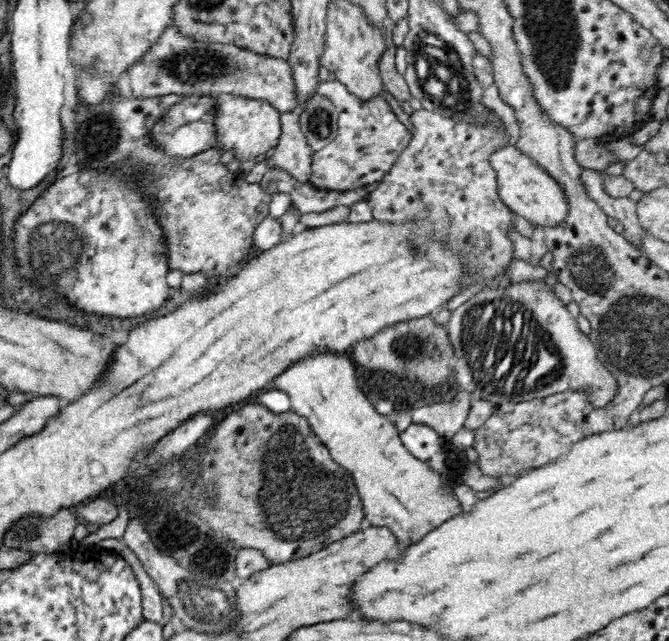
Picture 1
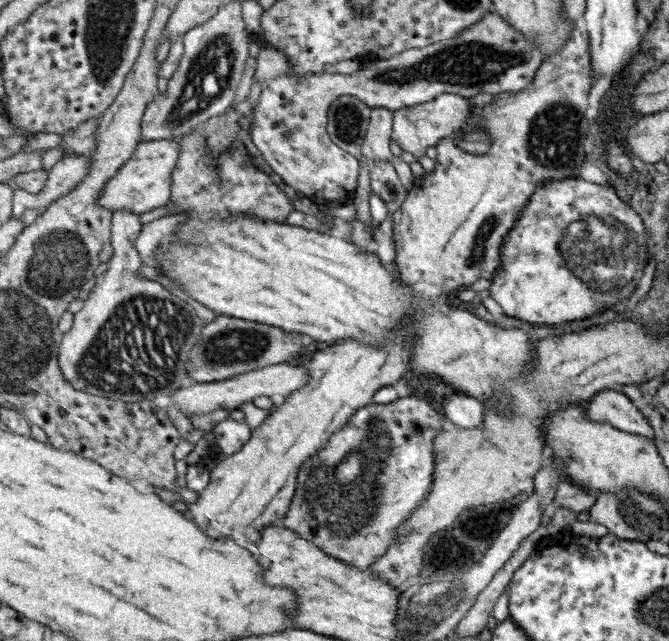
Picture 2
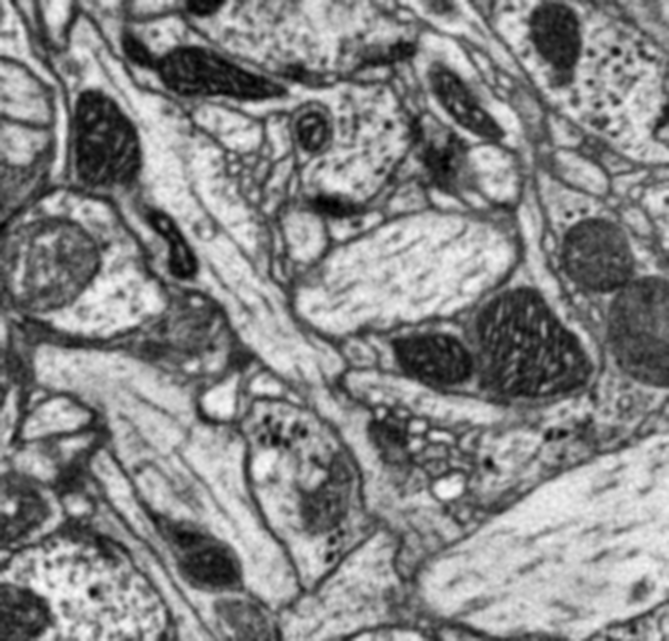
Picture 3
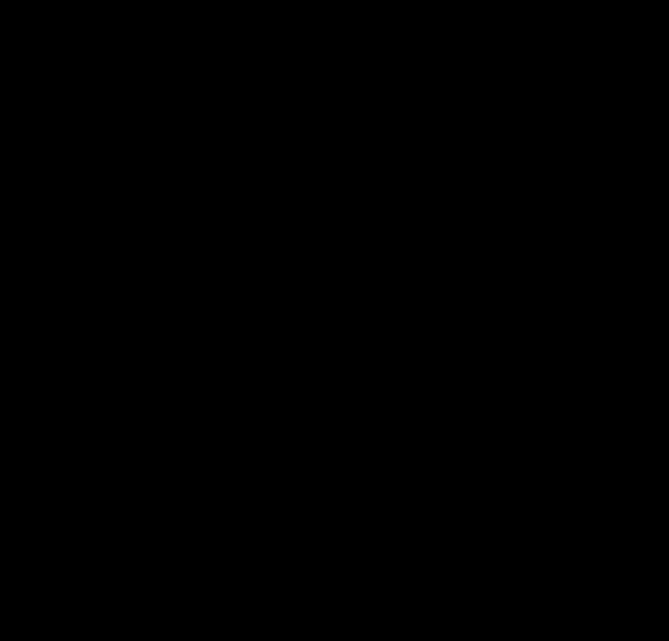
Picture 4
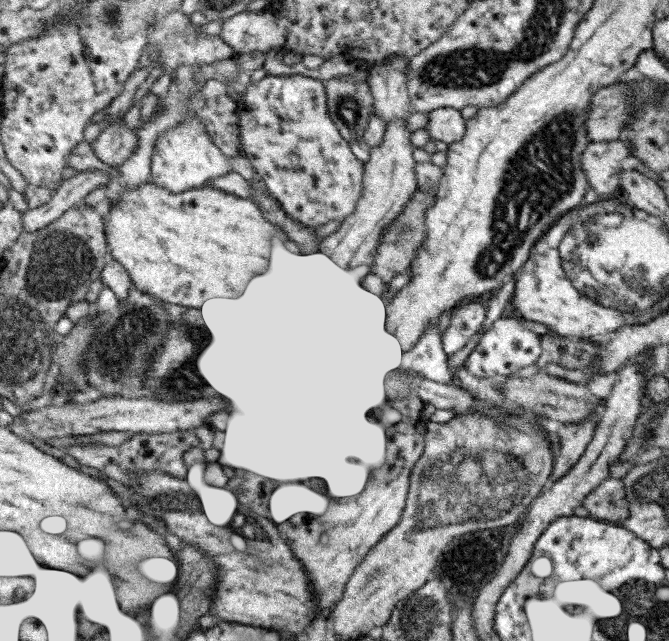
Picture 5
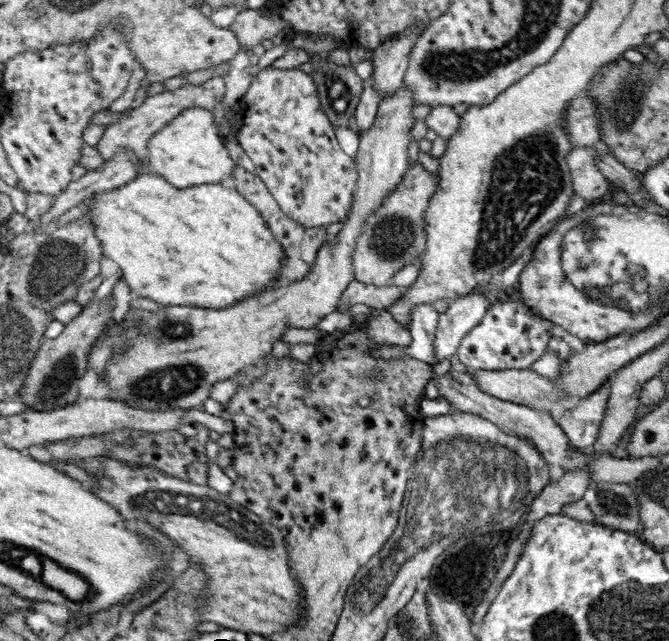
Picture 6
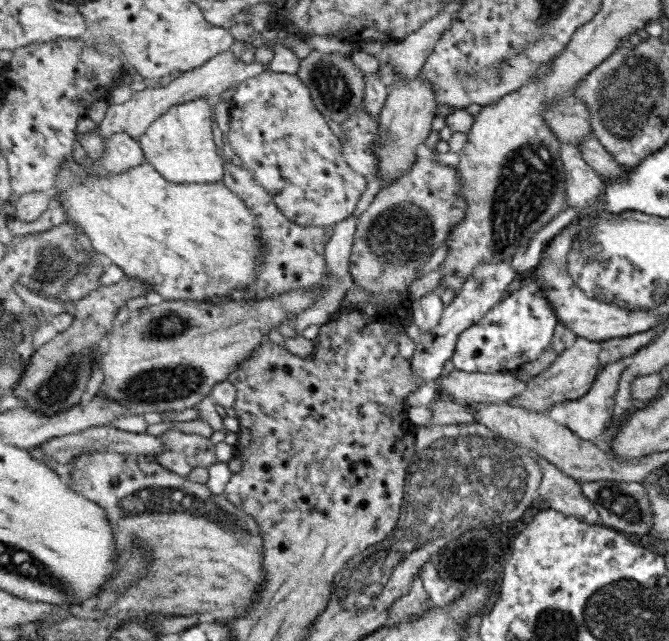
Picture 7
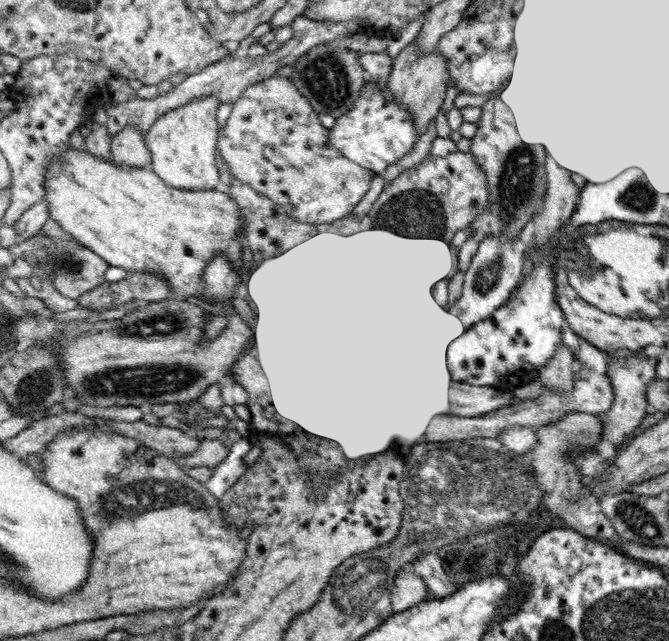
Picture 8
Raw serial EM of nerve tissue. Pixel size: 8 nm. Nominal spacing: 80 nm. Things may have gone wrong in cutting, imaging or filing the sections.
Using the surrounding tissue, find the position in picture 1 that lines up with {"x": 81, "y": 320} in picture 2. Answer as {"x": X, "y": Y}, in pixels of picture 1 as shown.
{"x": 570, "y": 319}

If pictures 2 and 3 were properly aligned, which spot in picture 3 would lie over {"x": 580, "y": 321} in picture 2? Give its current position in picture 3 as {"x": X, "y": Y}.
{"x": 72, "y": 331}

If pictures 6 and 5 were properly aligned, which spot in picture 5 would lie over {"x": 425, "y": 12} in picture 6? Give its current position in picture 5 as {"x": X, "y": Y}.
{"x": 435, "y": 19}

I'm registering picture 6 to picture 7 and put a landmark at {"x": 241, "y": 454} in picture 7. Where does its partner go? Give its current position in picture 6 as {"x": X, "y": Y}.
{"x": 240, "y": 457}

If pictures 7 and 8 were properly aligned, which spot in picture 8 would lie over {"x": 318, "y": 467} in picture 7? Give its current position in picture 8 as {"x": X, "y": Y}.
{"x": 321, "y": 470}

